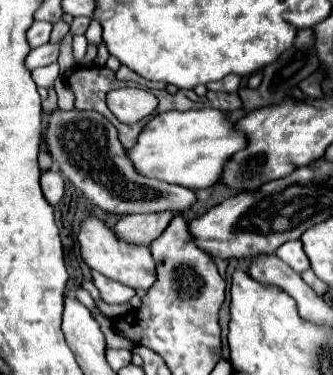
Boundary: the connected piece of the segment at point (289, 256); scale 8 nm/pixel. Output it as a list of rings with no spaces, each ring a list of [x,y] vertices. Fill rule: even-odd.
[[[288,241],[286,245],[278,247],[278,253],[276,253],[284,263],[288,263],[294,271],[302,273],[306,269],[310,269],[310,263],[306,259],[306,253],[302,251],[302,243],[300,241]]]

